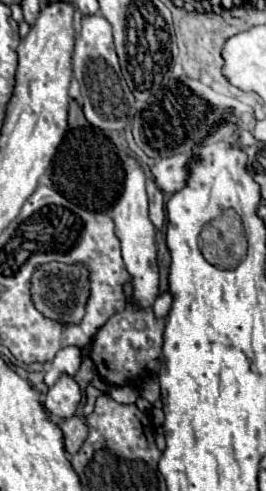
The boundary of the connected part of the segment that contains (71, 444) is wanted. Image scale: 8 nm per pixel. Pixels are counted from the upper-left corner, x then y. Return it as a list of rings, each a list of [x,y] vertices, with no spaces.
[[[74,415],[70,419],[56,419],[56,425],[62,429],[64,433],[64,445],[66,445],[66,451],[70,455],[74,455],[82,443],[86,441],[86,435],[88,435],[88,427],[86,427],[86,419],[82,415]]]

